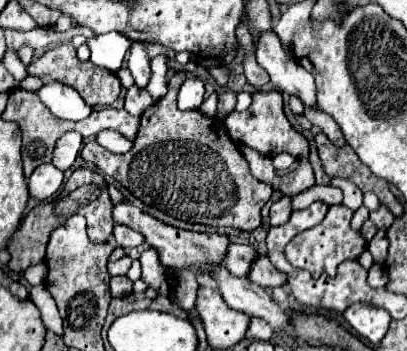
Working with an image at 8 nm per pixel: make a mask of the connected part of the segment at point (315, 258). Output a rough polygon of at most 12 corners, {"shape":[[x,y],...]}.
{"shape":[[330,206],[326,218],[286,246],[292,266],[334,276],[366,248],[350,228],[352,210]]}

